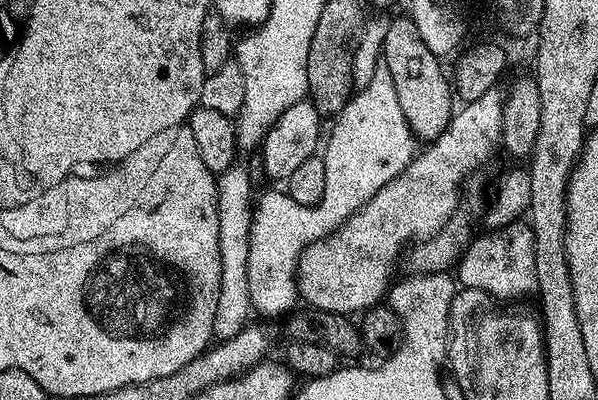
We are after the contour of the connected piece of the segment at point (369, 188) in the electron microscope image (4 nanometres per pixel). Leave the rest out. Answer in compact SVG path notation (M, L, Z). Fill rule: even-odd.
M373 81L366 86L360 96L350 98L348 114L349 126L353 130L337 130L330 138L328 135L324 143L326 188L322 198L314 206L297 203L284 189L279 188L267 191L253 210L253 186L240 168L223 172L217 178L219 240L223 240L219 242L223 244L219 246L219 254L225 252L227 256L231 256L221 258L221 268L227 268L227 274L239 278L243 276L243 264L247 264L249 295L245 297L245 306L215 306L214 339L224 340L231 336L239 336L241 329L250 325L252 318L249 317L256 309L269 318L277 318L280 314L287 313L296 302L299 302L299 267L305 250L314 242L322 242L336 233L353 214L358 214L381 188L400 176L413 162L419 150L419 142L409 129L409 124L403 116L403 108L399 106L399 96L389 81Z

